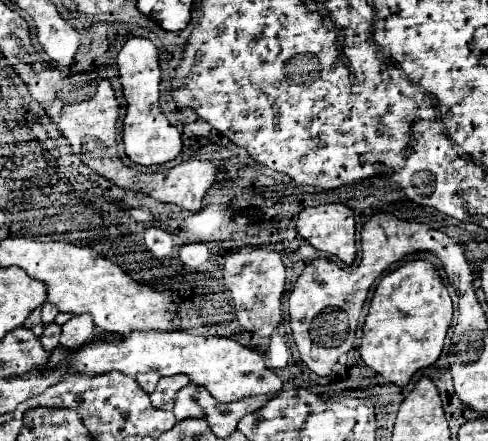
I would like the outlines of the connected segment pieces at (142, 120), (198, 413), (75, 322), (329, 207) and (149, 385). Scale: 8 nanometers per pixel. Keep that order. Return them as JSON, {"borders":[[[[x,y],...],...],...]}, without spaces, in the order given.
{"borders":[[[[129,38],[117,56],[117,66],[123,82],[123,94],[127,98],[127,114],[123,120],[123,142],[127,156],[131,158],[131,162],[143,166],[165,164],[173,160],[181,152],[183,140],[179,130],[167,120],[159,104],[161,66],[157,46],[149,38]]],[[[189,384],[187,388],[179,390],[177,398],[175,398],[175,418],[177,420],[185,420],[185,418],[203,418],[205,416],[201,406],[197,404],[197,400],[193,398],[195,392],[199,390],[199,384]]],[[[87,314],[73,316],[69,322],[63,324],[61,346],[65,346],[65,348],[79,348],[79,346],[83,346],[93,334],[95,334],[95,324],[93,324],[91,316],[87,316]]],[[[321,204],[303,208],[297,216],[297,232],[317,250],[351,264],[355,246],[355,216],[343,204]]],[[[139,374],[139,376],[135,376],[135,378],[137,378],[139,386],[141,386],[147,394],[151,394],[151,392],[155,390],[155,384],[157,384],[157,380],[159,380],[157,374]]]]}

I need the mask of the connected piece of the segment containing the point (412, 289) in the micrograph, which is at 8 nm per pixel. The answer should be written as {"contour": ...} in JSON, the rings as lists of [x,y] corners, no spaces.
{"contour":[[[409,260],[397,270],[389,272],[375,290],[375,296],[371,300],[371,308],[363,326],[361,358],[369,368],[385,376],[387,382],[405,386],[417,370],[431,366],[439,358],[451,318],[453,318],[453,302],[445,284],[441,282],[439,270],[429,260]]]}

